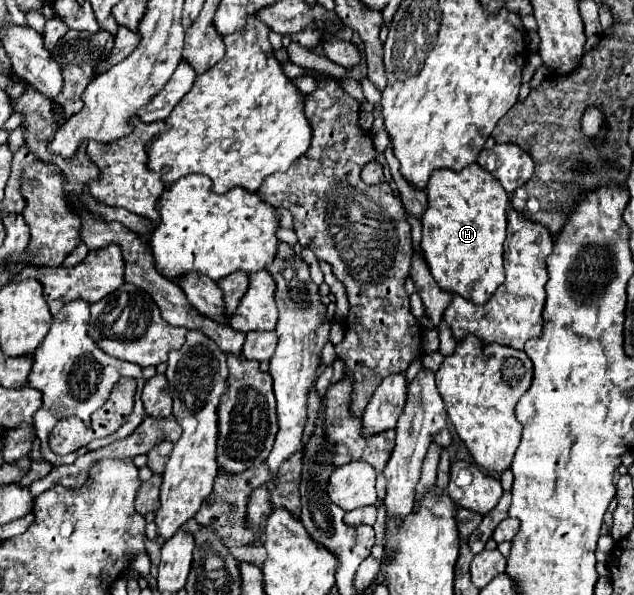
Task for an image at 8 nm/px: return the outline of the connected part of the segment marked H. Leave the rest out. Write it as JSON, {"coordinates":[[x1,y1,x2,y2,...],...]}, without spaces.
{"coordinates":[[479,165,461,171,437,169,427,185,429,207,423,223,423,257,437,285,447,293,457,293,473,303,485,303,505,281,503,241,507,227,509,197,491,173]]}

